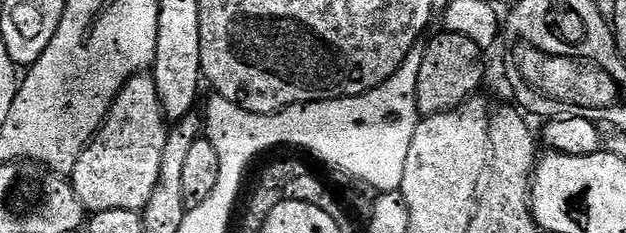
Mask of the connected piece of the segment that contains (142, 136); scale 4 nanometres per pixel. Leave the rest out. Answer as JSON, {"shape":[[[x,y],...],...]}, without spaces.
{"shape":[[[135,75],[114,96],[106,120],[98,128],[89,145],[82,150],[73,173],[68,180],[80,199],[83,210],[93,215],[100,211],[141,211],[146,208],[152,191],[160,179],[160,159],[164,156],[164,143],[168,122],[156,95],[153,76]]]}

